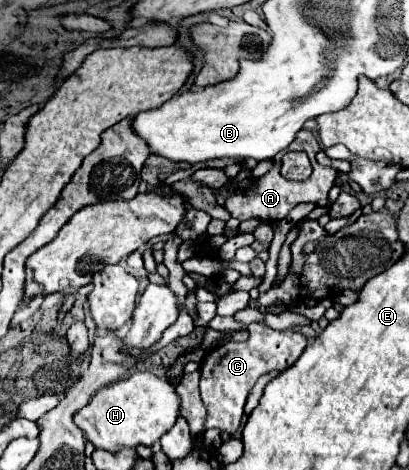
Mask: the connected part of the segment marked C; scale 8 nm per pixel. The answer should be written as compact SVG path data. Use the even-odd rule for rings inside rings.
M251 323L247 331L249 339L245 343L229 341L225 345L213 347L199 365L201 399L207 407L207 421L205 421L207 429L217 427L221 431L227 431L229 435L235 435L243 419L243 407L247 395L255 385L255 381L269 371L285 371L287 367L291 367L307 345L307 339L301 333L295 333L293 329L273 331L269 327L261 327L259 323Z

